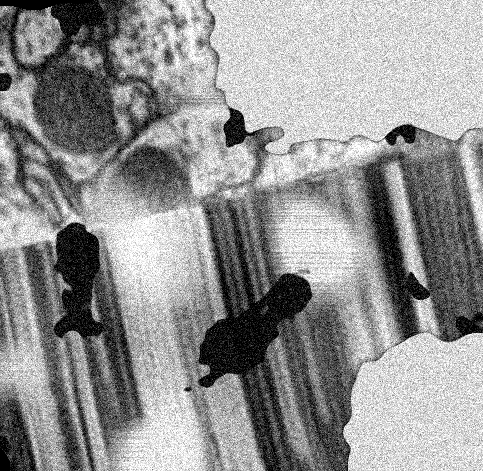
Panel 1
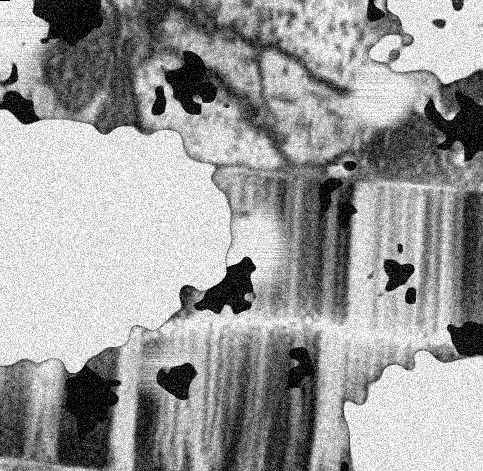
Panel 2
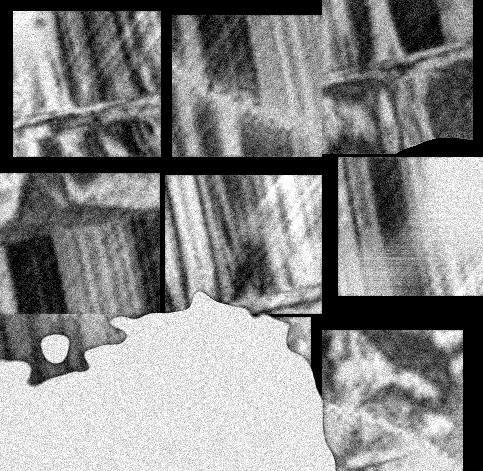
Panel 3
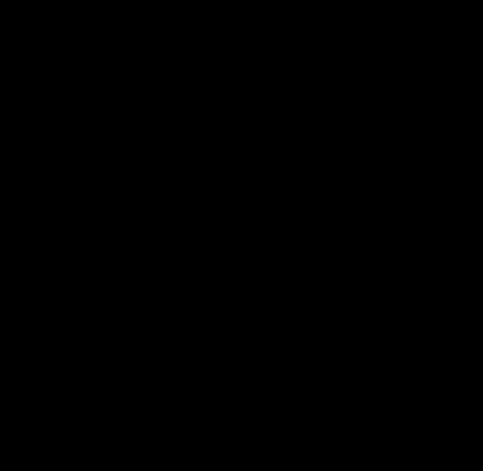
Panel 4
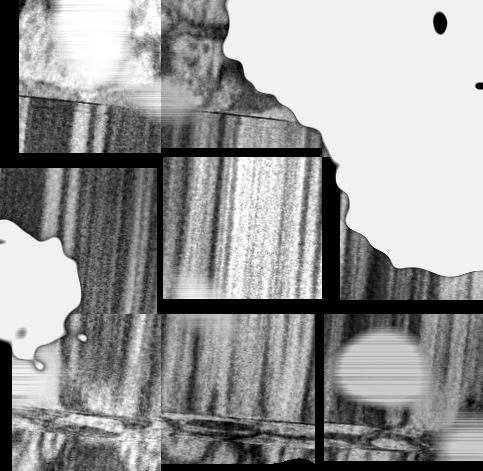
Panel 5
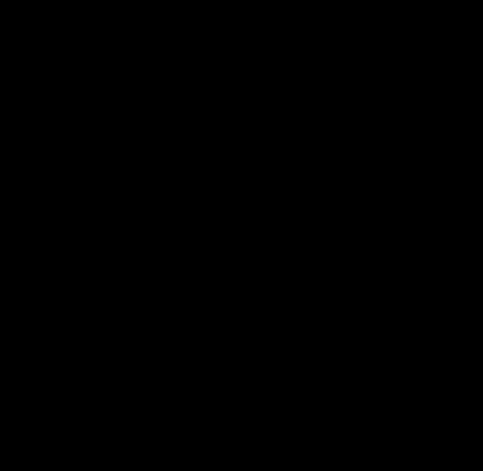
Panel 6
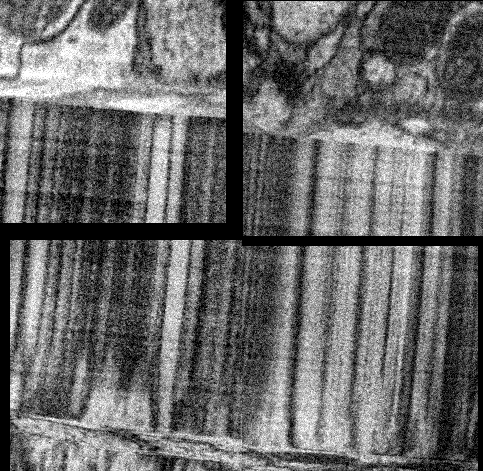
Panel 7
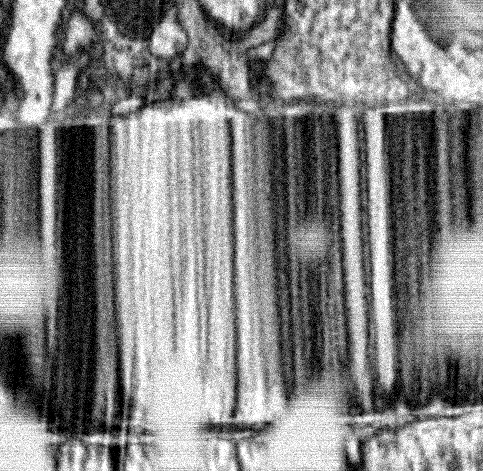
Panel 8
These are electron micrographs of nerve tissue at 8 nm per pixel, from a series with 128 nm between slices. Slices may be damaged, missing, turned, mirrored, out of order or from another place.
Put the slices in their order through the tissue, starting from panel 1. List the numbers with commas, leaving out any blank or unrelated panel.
1, 2, 3, 5, 7, 8

